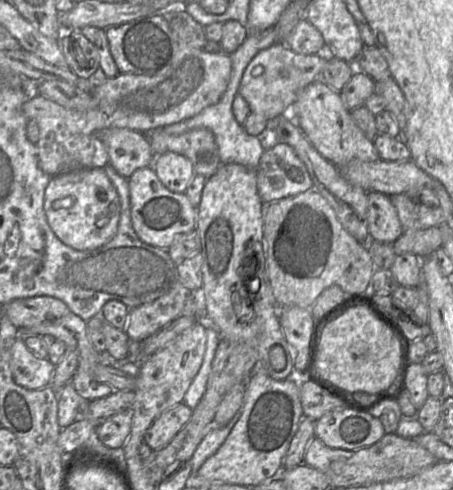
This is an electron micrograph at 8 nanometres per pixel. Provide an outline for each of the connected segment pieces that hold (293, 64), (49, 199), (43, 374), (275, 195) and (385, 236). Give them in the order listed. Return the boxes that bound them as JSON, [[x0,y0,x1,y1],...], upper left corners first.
[[238,42,328,120],[44,168,120,251],[10,337,55,390],[256,142,313,203],[367,192,404,244]]

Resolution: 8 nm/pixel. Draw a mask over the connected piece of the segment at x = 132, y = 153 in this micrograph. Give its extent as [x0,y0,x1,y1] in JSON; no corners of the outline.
[97,127,154,179]

